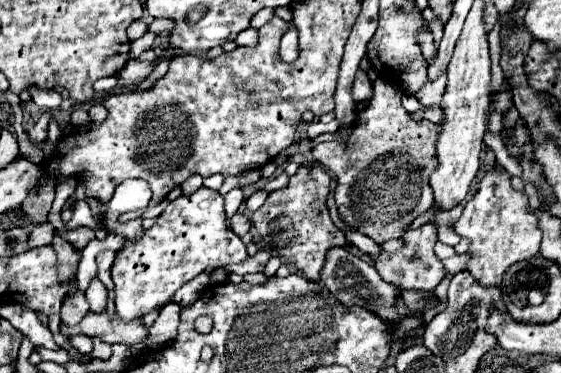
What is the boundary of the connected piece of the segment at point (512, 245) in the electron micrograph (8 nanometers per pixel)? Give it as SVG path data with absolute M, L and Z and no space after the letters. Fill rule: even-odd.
M495 166L485 174L477 194L465 204L461 218L453 228L461 238L469 240L469 262L465 270L481 286L499 286L503 272L525 258L539 254L541 228L537 216L529 212L529 196L511 186L511 174L497 172Z

